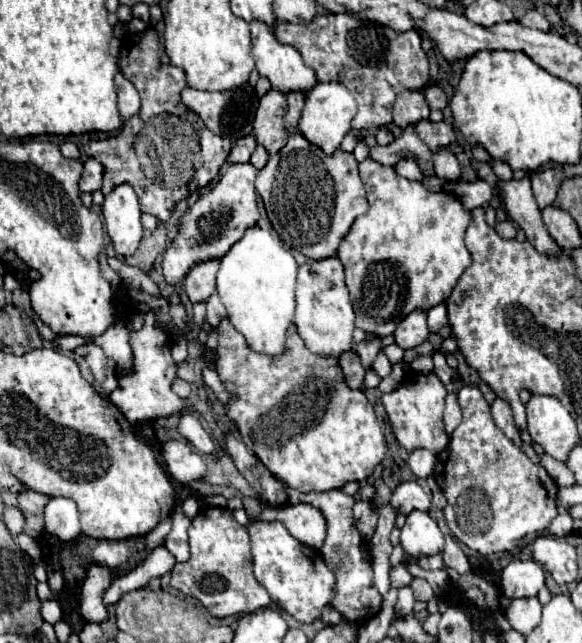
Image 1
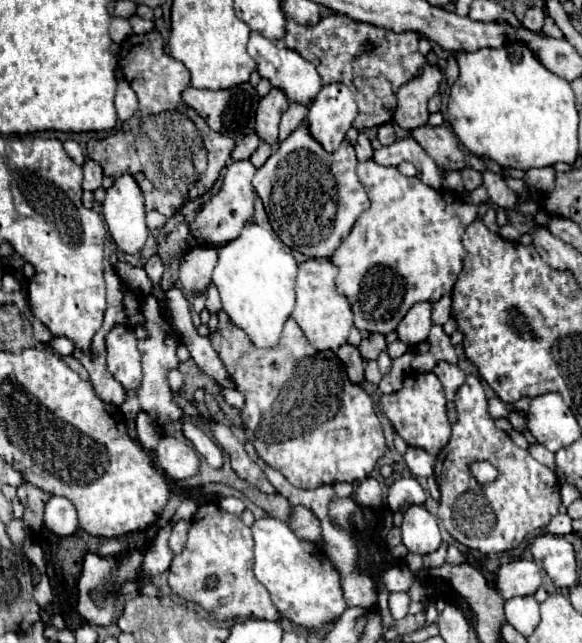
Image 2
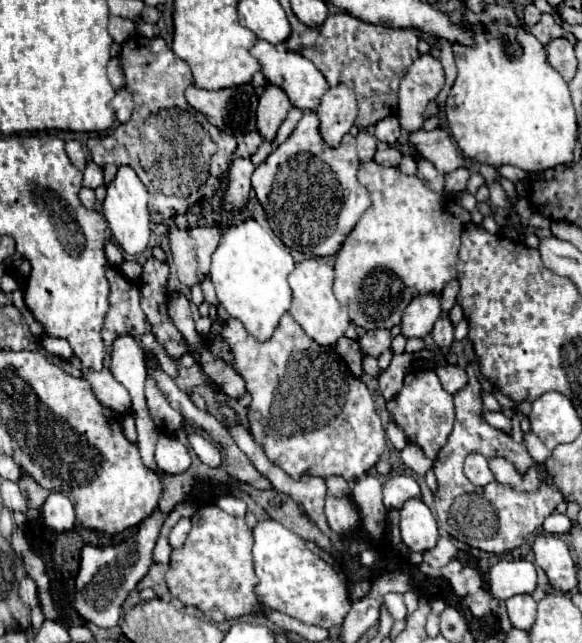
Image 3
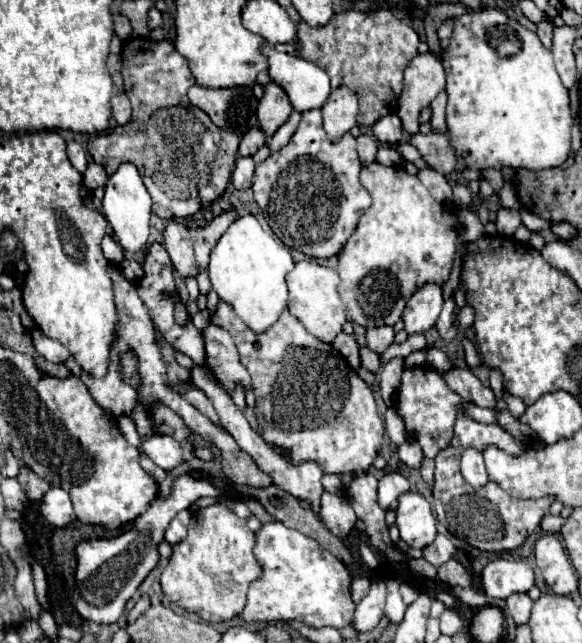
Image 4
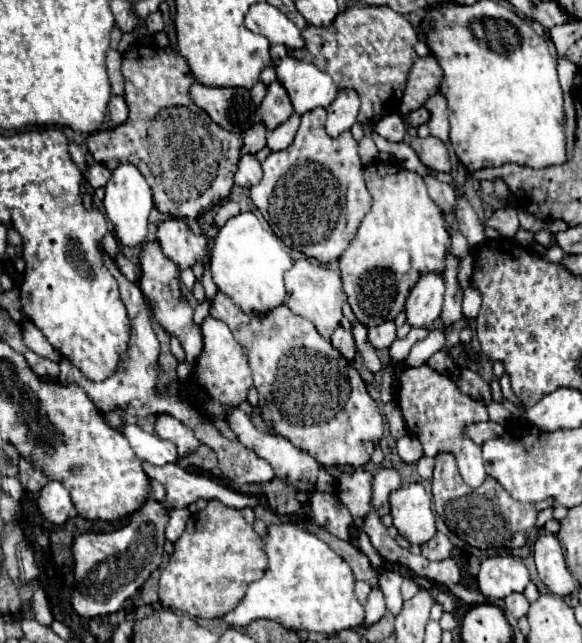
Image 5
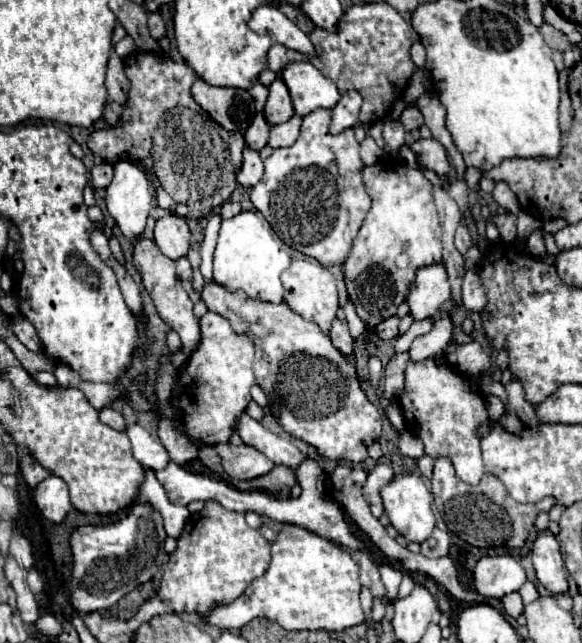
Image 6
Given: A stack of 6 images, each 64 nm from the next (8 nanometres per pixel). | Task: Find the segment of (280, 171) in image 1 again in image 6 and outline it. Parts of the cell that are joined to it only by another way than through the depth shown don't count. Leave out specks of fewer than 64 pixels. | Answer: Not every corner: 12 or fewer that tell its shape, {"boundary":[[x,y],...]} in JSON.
{"boundary":[[330,110],[264,160],[250,200],[280,238],[342,266],[370,210],[354,128]]}

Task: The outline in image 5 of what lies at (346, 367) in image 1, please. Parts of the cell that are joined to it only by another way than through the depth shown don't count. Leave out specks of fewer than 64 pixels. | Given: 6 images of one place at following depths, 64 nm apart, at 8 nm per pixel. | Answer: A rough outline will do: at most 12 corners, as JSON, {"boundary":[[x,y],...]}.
{"boundary":[[338,326],[332,334],[332,346],[354,360],[356,344],[352,332]]}

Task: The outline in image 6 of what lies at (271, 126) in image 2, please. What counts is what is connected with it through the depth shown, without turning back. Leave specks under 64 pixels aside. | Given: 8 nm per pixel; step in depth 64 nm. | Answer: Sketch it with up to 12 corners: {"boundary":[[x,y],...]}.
{"boundary":[[276,78],[264,116],[272,126],[294,116],[290,92]]}

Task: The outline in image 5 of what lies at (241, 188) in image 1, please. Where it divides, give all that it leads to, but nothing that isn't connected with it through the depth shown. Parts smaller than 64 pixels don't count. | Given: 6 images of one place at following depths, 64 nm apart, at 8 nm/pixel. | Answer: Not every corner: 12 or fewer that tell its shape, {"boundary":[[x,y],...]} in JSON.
{"boundary":[[244,154],[234,176],[238,186],[262,180],[262,168],[254,154]]}

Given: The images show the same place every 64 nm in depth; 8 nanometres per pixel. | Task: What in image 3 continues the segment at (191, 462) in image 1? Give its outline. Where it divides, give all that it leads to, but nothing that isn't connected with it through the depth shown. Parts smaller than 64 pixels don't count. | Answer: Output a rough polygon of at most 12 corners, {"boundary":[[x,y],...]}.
{"boundary":[[160,434],[154,460],[166,474],[184,472],[192,462],[186,446]]}

